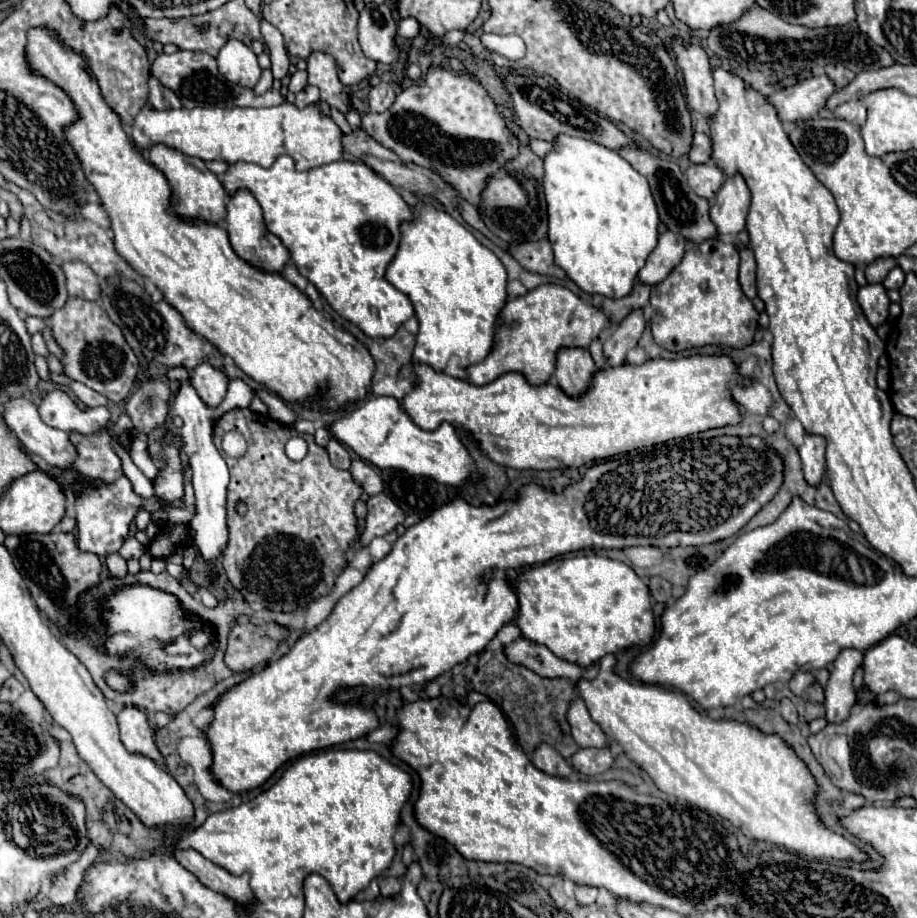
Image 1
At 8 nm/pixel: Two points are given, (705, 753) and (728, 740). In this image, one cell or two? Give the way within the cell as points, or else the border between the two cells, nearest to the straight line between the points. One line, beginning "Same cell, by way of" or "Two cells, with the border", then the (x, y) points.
Same cell, by way of (716, 746)

